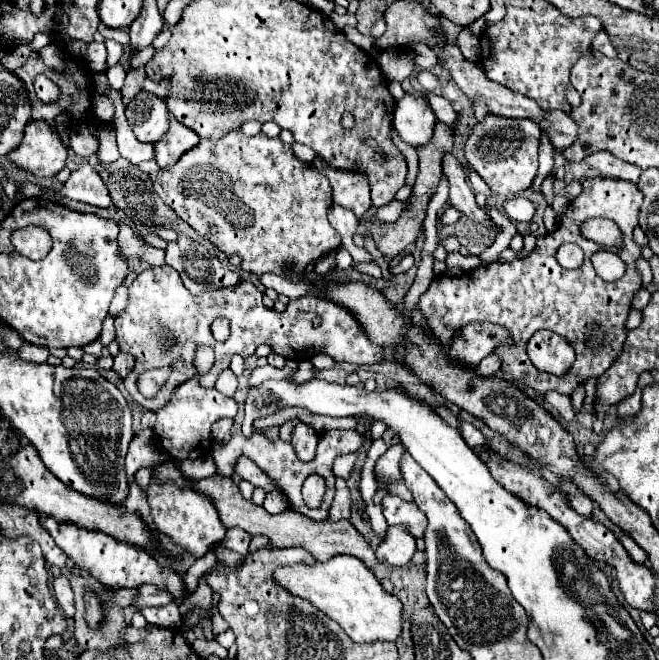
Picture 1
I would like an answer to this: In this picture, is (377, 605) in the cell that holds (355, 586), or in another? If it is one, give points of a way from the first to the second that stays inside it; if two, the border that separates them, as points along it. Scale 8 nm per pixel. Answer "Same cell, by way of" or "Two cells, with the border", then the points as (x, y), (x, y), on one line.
Same cell, by way of (368, 597)

